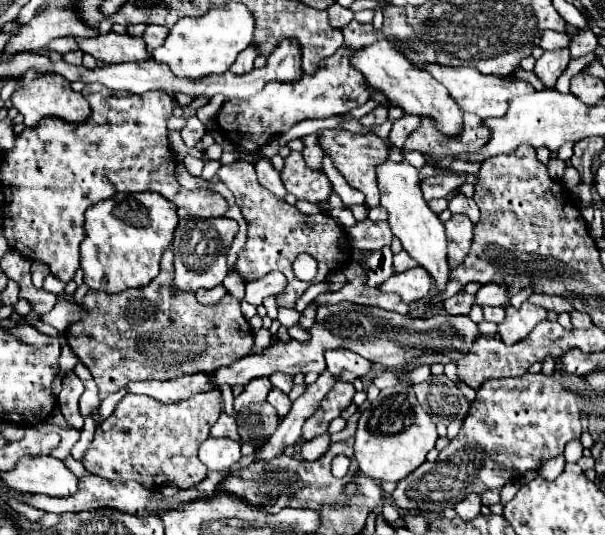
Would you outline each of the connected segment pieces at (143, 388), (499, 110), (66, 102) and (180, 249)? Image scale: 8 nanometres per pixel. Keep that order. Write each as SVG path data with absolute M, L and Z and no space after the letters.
M194 373L191 376L168 379L168 381L138 381L138 383L130 383L128 389L130 393L146 393L162 403L176 403L188 399L194 393L214 389L214 385L210 381L210 375Z
M434 63L434 65L426 65L426 71L448 89L448 93L462 107L462 111L476 113L482 119L504 117L504 113L508 111L508 101L514 95L534 93L536 91L528 81L516 81L514 83L514 81L508 81L508 79L500 79L500 77L492 77L492 75L482 75L476 67L442 67L442 65Z
M28 71L20 79L20 83L22 83L22 87L12 95L12 103L24 115L26 127L36 127L46 117L60 117L68 123L88 121L88 115L90 115L88 101L80 93L72 91L70 83L64 77L60 77L60 75L38 75L34 71Z
M180 219L174 233L174 267L176 267L176 289L196 291L200 287L212 289L220 285L228 273L226 253L238 233L238 223L232 219Z

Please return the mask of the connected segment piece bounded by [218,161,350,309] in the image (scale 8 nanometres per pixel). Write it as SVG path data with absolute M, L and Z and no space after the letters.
M234 161L230 165L222 165L218 169L220 181L234 193L238 207L242 209L244 219L248 219L248 239L244 249L238 253L236 271L242 275L244 281L254 281L270 271L280 271L288 279L285 290L276 296L280 307L294 309L296 301L312 285L309 282L301 282L292 273L292 263L300 253L308 253L318 261L320 267L320 281L326 279L328 273L338 271L344 263L350 259L350 245L348 237L344 237L344 229L328 215L304 215L294 205L288 205L284 199L272 197L268 189L264 189L256 181L256 171L252 163L246 161Z

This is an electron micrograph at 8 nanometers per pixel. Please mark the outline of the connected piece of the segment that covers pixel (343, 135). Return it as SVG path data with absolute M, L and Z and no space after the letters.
M338 129L320 131L320 145L326 153L330 153L336 169L344 175L348 185L366 195L366 205L378 207L380 205L380 191L378 191L378 181L376 181L376 167L380 163L388 161L390 147L374 133L350 133L350 131L338 131Z

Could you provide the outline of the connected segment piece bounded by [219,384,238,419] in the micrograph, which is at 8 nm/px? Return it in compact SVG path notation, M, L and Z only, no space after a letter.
M228 384L219 386L219 389L222 392L222 398L224 398L224 412L234 419L238 419L238 412L233 408L234 396L232 393L232 388Z

